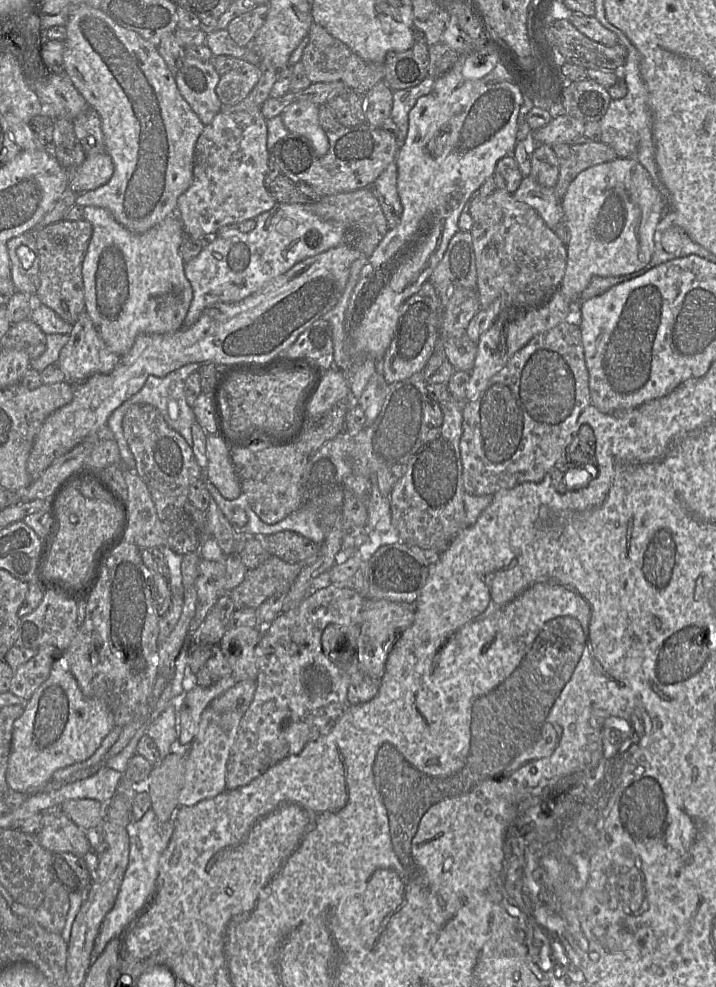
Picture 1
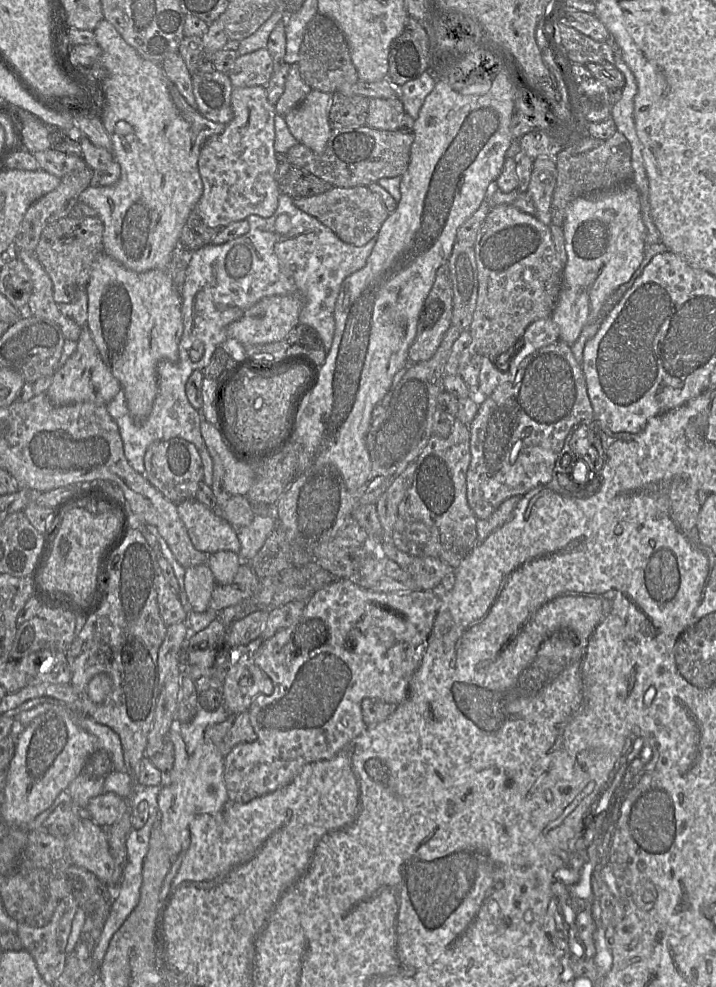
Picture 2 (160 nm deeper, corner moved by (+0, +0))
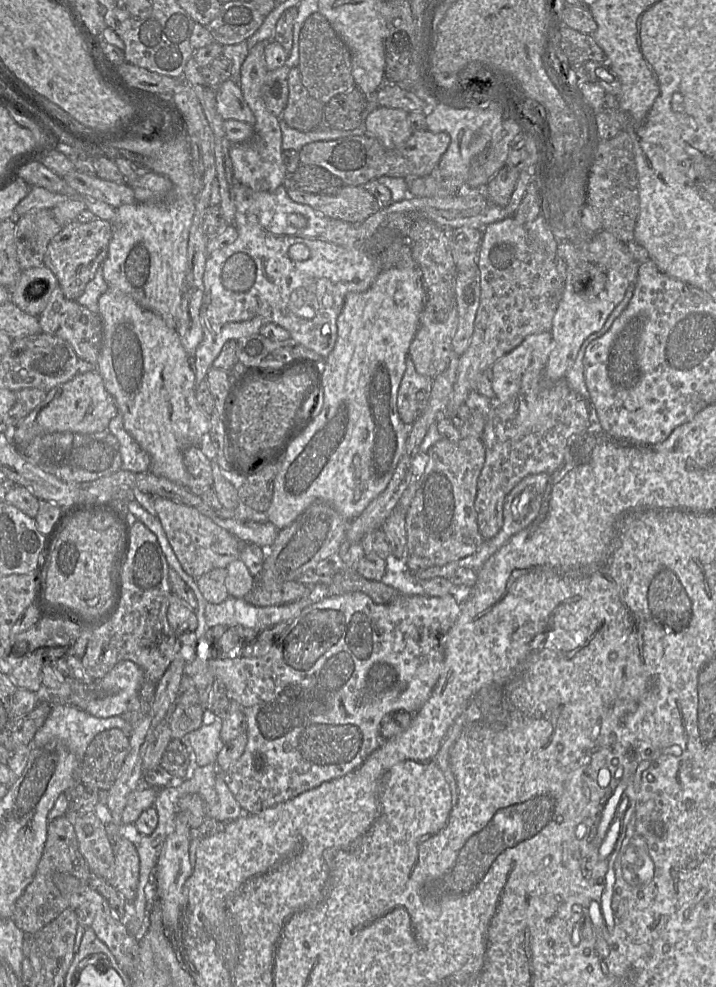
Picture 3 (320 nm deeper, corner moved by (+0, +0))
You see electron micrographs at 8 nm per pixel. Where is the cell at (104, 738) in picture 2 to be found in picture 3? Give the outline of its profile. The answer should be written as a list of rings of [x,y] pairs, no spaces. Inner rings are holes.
[[[53,704],[51,712],[45,723],[36,732],[32,740],[32,747],[42,747],[51,741],[58,741],[76,756],[79,767],[79,763],[81,763],[83,760],[88,745],[92,742],[95,736],[103,731],[111,730],[114,728],[121,730],[129,737],[132,726],[121,716],[98,718],[71,705]]]

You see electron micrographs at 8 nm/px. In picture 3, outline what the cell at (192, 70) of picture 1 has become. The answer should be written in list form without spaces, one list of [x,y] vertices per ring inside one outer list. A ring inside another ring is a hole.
[[[228,79],[216,90],[217,110],[224,120],[239,120],[255,124],[255,116],[246,103],[238,84]]]

